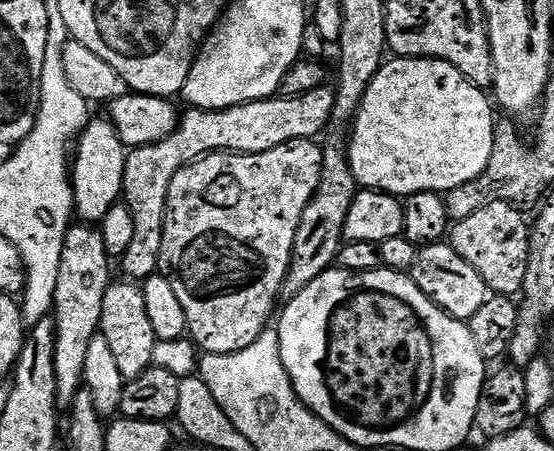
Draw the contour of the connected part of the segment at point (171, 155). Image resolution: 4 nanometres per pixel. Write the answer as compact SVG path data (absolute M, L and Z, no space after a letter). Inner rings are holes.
M322 86L302 96L278 95L276 98L252 100L230 108L190 107L185 110L189 112L182 111L180 113L177 128L169 136L164 136L153 144L144 144L142 148L132 149L126 158L122 186L124 188L123 202L131 210L131 219L135 222L135 234L131 237L131 246L127 246L127 250L119 258L119 264L126 272L122 273L133 282L144 282L149 277L158 275L161 267L159 254L163 250L163 226L165 225L169 183L171 178L175 178L175 174L179 174L179 170L183 170L188 164L194 164L201 157L209 155L210 152L259 154L267 150L275 150L275 146L283 146L292 140L311 140L320 137L330 127L336 97L336 91L332 87Z

